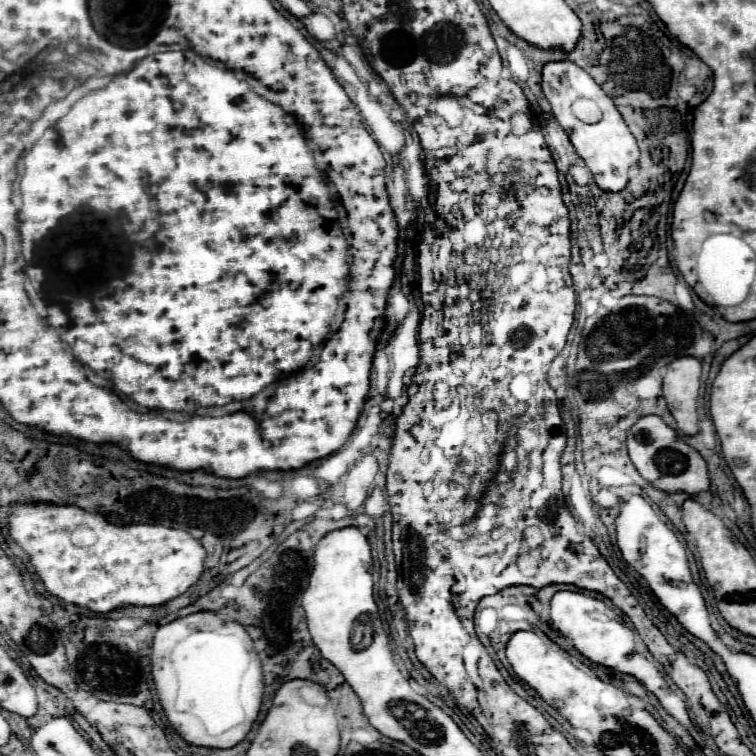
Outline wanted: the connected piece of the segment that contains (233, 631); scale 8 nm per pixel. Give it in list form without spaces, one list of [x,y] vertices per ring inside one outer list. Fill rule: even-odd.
[[[196,612],[178,618],[156,630],[150,660],[164,714],[190,746],[232,748],[246,738],[262,706],[264,678],[252,638],[240,624],[224,622],[214,612]],[[192,662],[236,662],[240,670],[228,674],[232,678],[218,678],[210,676],[210,670],[204,674],[202,668],[190,668],[194,666]]]

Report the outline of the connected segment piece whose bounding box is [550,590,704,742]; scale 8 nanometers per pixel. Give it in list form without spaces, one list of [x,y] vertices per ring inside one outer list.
[[[564,590],[564,592],[556,592],[550,600],[550,620],[552,620],[552,626],[564,634],[566,638],[572,640],[574,648],[586,656],[588,660],[596,662],[596,664],[602,664],[606,668],[614,668],[614,670],[620,670],[624,674],[632,674],[636,680],[640,680],[662,704],[662,708],[674,716],[682,726],[686,726],[686,730],[690,732],[690,736],[700,742],[700,738],[704,738],[702,730],[698,730],[692,722],[690,722],[690,716],[688,716],[688,710],[686,710],[686,704],[680,700],[680,696],[676,696],[672,690],[668,690],[670,686],[666,684],[666,680],[662,678],[662,674],[658,672],[658,668],[652,663],[648,662],[646,658],[640,658],[640,654],[636,652],[636,648],[632,646],[632,640],[637,637],[637,632],[622,616],[620,612],[613,608],[608,608],[606,604],[595,597],[589,596],[582,592],[570,592],[570,590]]]

